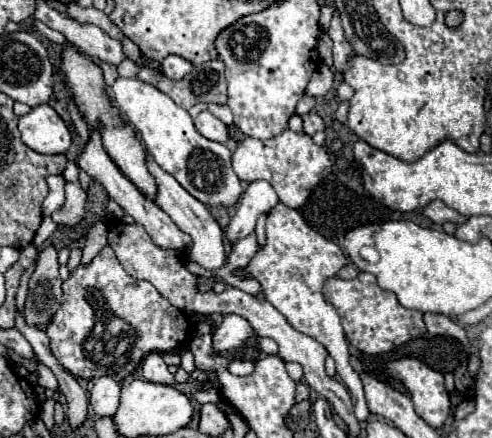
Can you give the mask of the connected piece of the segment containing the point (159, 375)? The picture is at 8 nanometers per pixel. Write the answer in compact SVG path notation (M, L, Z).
M151 352L145 356L143 364L141 364L141 374L145 380L153 382L153 384L165 384L165 386L177 386L173 374L167 370L167 364L163 362L161 354Z

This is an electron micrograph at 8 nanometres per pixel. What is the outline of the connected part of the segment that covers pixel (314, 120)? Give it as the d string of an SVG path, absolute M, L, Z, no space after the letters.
M309 112L309 114L301 116L301 118L303 118L303 132L305 132L305 134L313 136L315 132L323 130L323 120L319 118L317 112Z

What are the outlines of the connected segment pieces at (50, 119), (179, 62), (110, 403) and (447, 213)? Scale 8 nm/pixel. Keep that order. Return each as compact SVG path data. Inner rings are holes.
M39 104L39 106L31 108L29 114L19 116L19 132L21 132L21 140L39 154L63 154L63 152L67 152L67 148L71 144L71 134L67 130L65 122L49 104Z
M167 56L163 62L161 62L161 68L163 68L163 74L169 78L169 80L181 80L193 66L183 60L181 56Z
M109 376L93 380L93 390L89 392L89 404L93 412L101 418L113 416L119 406L119 390L121 386Z
M433 200L433 202L429 202L427 206L421 208L421 212L423 212L429 220L433 220L433 222L437 222L437 224L443 224L445 220L455 222L455 224L465 222L465 216L461 216L457 210L445 206L441 200Z

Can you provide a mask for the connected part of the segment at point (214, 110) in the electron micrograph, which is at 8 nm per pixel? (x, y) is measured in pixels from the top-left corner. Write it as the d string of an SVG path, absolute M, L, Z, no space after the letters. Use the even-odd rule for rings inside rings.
M209 104L209 112L213 114L213 116L217 116L223 124L227 124L227 126L231 126L233 124L233 114L231 114L231 110L227 108L227 106L219 106L219 104Z

